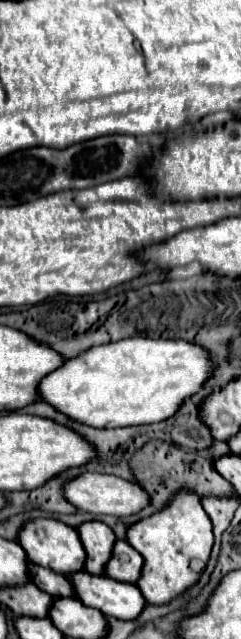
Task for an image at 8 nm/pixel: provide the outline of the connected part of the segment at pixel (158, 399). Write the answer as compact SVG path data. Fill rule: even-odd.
M126 338L120 342L110 342L102 346L88 348L74 358L64 360L60 368L44 376L38 384L38 398L50 404L56 412L62 412L74 422L92 426L92 428L120 428L120 426L138 426L152 424L170 418L178 406L198 392L210 378L214 364L210 362L206 350L186 340L154 340L154 338Z

